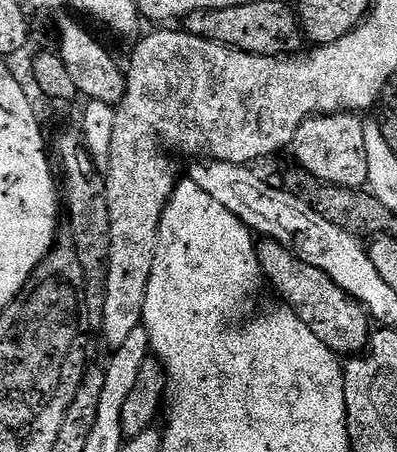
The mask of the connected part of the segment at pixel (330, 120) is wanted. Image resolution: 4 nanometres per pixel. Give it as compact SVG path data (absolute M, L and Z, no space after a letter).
M354 112L319 114L304 120L292 143L293 161L322 182L337 186L365 187L368 183L368 151L364 148L364 122Z

